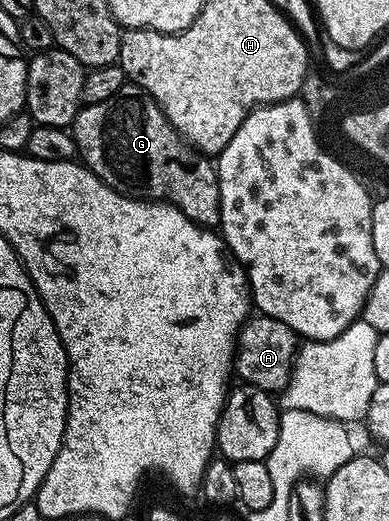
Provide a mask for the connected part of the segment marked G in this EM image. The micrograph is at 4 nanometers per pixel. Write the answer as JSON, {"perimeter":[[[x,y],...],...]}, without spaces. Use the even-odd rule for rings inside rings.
{"perimeter":[[[126,81],[114,96],[107,98],[105,101],[99,101],[98,104],[84,104],[81,109],[84,111],[85,115],[79,115],[81,119],[78,119],[77,116],[75,116],[72,121],[72,123],[77,126],[77,131],[72,134],[72,137],[75,141],[81,139],[81,145],[77,148],[77,155],[79,156],[80,162],[88,167],[89,170],[94,171],[105,184],[115,188],[116,191],[120,191],[122,195],[132,195],[146,201],[161,201],[161,191],[169,191],[169,198],[167,198],[165,202],[171,203],[173,206],[180,209],[188,219],[192,219],[193,222],[200,223],[209,229],[216,228],[218,224],[220,224],[221,194],[219,193],[219,181],[217,180],[216,183],[213,183],[213,180],[217,178],[216,166],[214,166],[206,156],[198,153],[182,139],[180,133],[169,123],[169,118],[161,112],[161,106],[159,106],[142,87]]]}

